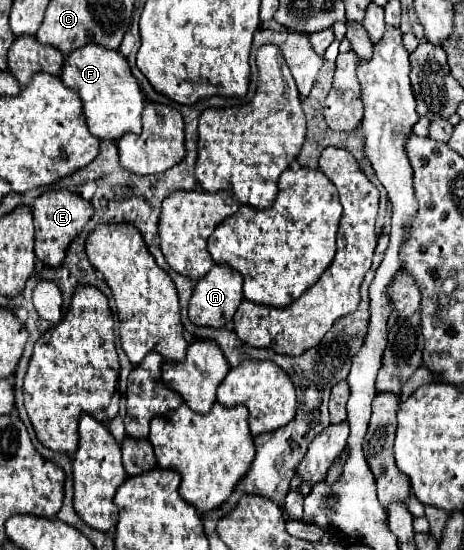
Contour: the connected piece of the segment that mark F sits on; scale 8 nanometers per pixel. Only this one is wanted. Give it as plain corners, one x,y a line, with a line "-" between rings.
87,43
65,57
65,65
59,77
69,89
79,93
89,131
95,137
117,141
125,133
141,131
143,93
129,69
127,59
117,49
107,49
95,43

